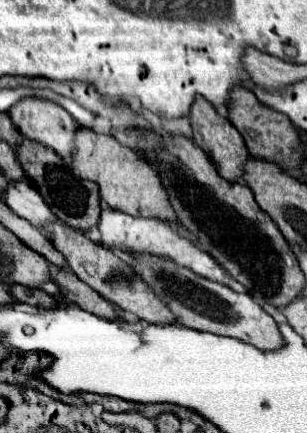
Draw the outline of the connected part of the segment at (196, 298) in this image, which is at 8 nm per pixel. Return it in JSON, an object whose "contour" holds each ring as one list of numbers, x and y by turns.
{"contour":[[133,252,129,256,133,272,147,286,151,286,151,290,161,302,167,304,167,308,175,314,177,324,219,336,233,336,259,350,275,350,283,344,275,320,249,294,239,294,225,284,203,278,165,256,133,254]]}

